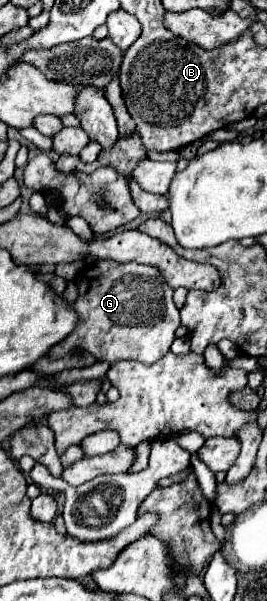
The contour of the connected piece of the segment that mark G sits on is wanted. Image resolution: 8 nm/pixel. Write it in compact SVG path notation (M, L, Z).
M96 258L90 266L86 266L84 270L76 274L76 286L78 286L78 298L70 306L78 314L78 326L62 342L58 342L56 346L48 350L46 354L48 358L56 360L66 356L66 352L74 352L80 348L102 362L118 362L118 360L124 360L120 356L132 356L130 360L154 364L170 350L176 338L174 332L180 326L180 312L172 300L174 290L166 284L166 280L162 278L162 274L158 274L158 270L138 262L120 264L114 260Z

